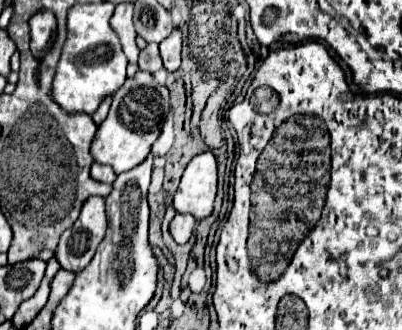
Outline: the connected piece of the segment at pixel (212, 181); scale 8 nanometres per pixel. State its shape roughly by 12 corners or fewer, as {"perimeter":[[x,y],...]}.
{"perimeter":[[194,156],[174,194],[176,212],[212,214],[216,158]]}

